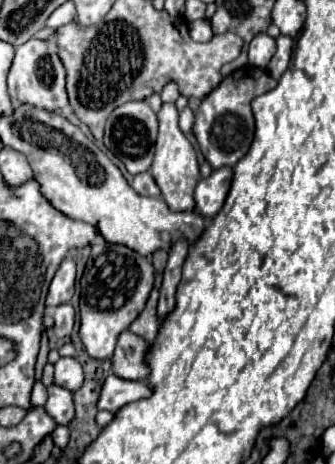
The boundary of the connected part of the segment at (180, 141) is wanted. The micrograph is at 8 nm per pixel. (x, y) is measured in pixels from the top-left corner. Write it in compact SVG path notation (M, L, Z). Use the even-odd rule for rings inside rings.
M163 104L161 110L157 112L157 118L159 118L159 136L155 142L155 158L153 158L151 174L163 192L163 200L167 202L167 206L173 212L193 210L193 206L195 206L193 190L199 180L199 164L197 164L195 150L193 150L191 142L185 138L185 134L179 130L179 124L177 124L179 112L177 112L175 104Z

